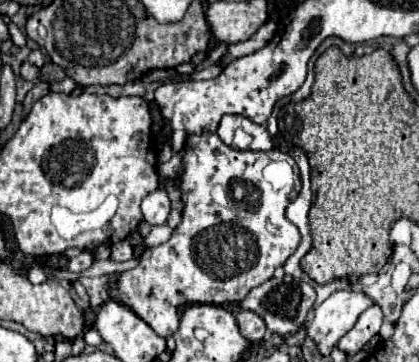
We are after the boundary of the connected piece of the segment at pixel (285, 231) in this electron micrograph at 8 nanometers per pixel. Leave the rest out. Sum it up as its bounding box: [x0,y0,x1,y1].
[108,130,300,336]

